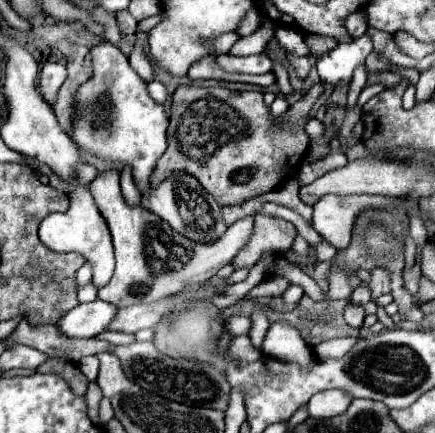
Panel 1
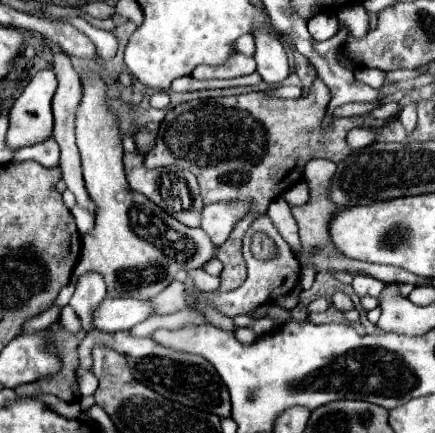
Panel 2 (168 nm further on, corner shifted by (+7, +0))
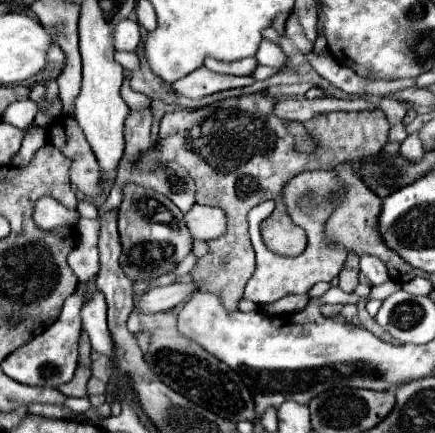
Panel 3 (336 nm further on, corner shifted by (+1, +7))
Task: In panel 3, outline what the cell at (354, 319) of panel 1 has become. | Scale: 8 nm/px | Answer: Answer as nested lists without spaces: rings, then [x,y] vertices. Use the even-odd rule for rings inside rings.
[[[342,269],[338,277],[340,277],[338,287],[340,287],[342,291],[352,293],[352,291],[356,289],[356,285],[358,285],[358,273],[356,273],[356,271],[346,271],[346,269]]]

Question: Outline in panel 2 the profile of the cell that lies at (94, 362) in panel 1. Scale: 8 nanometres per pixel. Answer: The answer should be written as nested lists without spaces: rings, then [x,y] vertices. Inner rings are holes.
[[[78,368],[78,386],[80,386],[80,394],[82,396],[90,396],[96,392],[98,388],[98,380],[96,376],[90,372],[90,370],[84,370],[84,368]]]

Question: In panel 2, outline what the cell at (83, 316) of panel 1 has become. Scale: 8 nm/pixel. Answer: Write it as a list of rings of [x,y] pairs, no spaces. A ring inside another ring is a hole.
[[[106,298],[100,308],[94,312],[94,326],[102,332],[130,330],[132,326],[148,320],[154,314],[150,300],[134,298]]]

